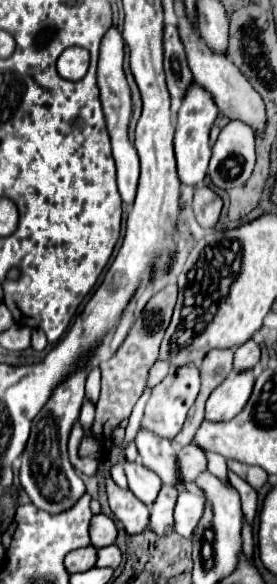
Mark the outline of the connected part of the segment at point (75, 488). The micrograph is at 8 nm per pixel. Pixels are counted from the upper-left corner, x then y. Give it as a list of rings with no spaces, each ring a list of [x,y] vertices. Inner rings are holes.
[[[83,366],[81,370],[73,372],[69,380],[59,384],[59,388],[53,392],[49,402],[41,408],[41,412],[35,416],[33,426],[31,426],[31,436],[27,440],[27,446],[21,454],[21,470],[19,470],[19,480],[23,490],[29,494],[31,502],[51,514],[65,512],[77,504],[77,500],[85,494],[85,484],[77,476],[75,468],[69,462],[67,456],[67,440],[73,424],[79,418],[81,404],[85,400],[85,378],[87,378],[87,368]]]

